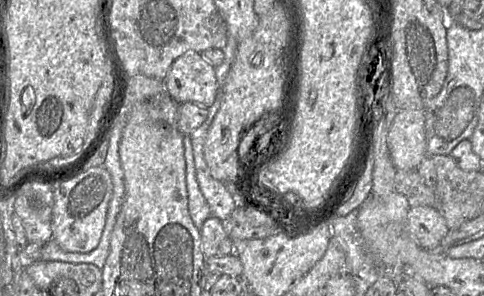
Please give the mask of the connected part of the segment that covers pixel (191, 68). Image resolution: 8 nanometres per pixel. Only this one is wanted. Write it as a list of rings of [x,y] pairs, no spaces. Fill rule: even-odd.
[[[194,50],[172,63],[164,84],[177,103],[193,102],[205,108],[212,106],[218,93],[215,67]]]

